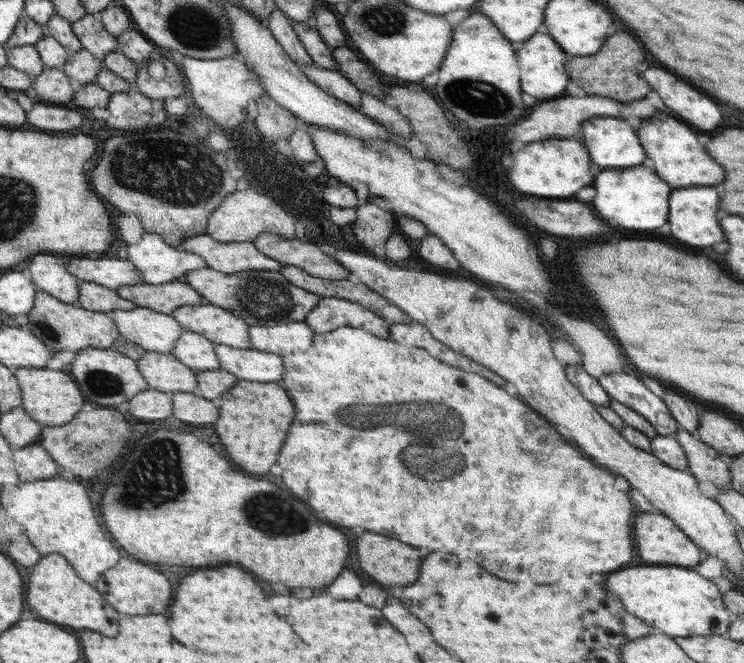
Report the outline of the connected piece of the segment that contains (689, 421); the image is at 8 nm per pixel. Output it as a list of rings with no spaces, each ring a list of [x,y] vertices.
[[[644,376],[641,381],[652,392],[656,392],[660,396],[660,399],[669,408],[674,420],[679,424],[679,429],[684,429],[690,432],[690,434],[697,435],[702,411],[700,407],[694,405],[690,400],[686,400],[684,396],[668,390],[664,386],[660,386],[656,380],[652,380],[648,376]]]

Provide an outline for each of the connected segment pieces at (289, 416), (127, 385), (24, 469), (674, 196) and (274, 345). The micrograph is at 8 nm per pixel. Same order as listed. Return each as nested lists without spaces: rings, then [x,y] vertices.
[[[238,379],[225,393],[213,401],[222,410],[214,430],[224,444],[224,452],[244,472],[266,474],[276,462],[286,432],[294,420],[294,404],[279,383],[248,382]]]
[[[88,347],[78,351],[74,362],[70,366],[70,376],[78,380],[81,391],[90,403],[94,402],[102,407],[128,402],[138,393],[149,389],[149,384],[137,367],[137,361],[116,351],[114,348],[101,349]]]
[[[38,442],[24,448],[13,447],[13,460],[21,482],[46,480],[58,474],[59,464]]]
[[[693,187],[688,190],[674,189],[669,196],[670,236],[686,246],[713,246],[725,240],[725,231],[720,223],[720,188]]]
[[[304,321],[249,328],[252,349],[278,354],[282,357],[296,349],[308,348],[314,338],[316,338],[316,334]]]

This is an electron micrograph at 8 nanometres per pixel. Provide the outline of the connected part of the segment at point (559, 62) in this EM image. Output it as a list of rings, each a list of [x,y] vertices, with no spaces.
[[[536,34],[518,48],[518,68],[522,68],[522,92],[534,98],[562,96],[568,86],[564,52],[548,34]]]

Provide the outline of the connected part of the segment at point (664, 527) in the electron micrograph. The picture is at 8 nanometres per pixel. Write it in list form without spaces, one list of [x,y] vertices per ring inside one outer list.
[[[638,512],[638,516],[634,516],[634,544],[638,544],[640,560],[648,564],[672,564],[686,568],[700,564],[702,549],[698,548],[698,545],[670,520],[670,517],[659,512]]]

